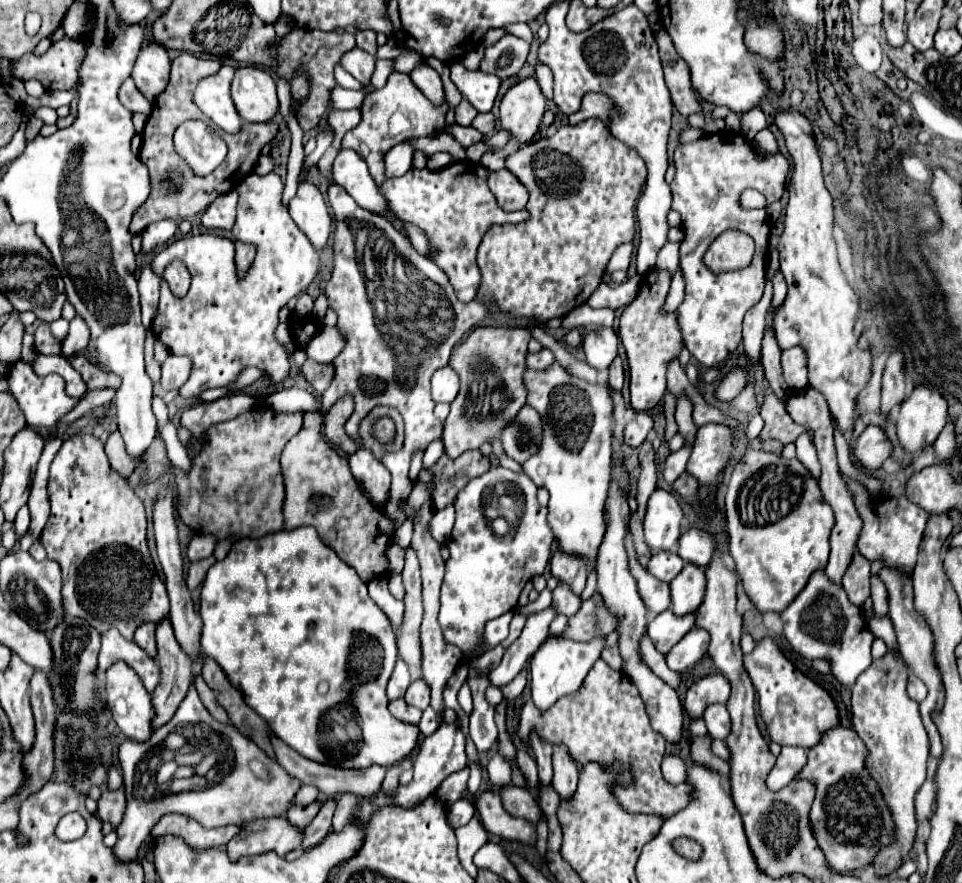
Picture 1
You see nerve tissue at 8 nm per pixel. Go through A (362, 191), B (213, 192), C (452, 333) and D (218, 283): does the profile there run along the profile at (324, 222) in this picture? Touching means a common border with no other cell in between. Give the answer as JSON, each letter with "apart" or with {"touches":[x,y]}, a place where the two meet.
{"A":"apart","B":"apart","C":{"touches":[333,224]},"D":{"touches":[301,230]}}

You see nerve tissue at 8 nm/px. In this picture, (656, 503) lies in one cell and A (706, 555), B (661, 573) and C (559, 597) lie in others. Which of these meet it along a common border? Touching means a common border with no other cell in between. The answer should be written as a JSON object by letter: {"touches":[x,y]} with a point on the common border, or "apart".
{"A":{"touches":[677,541]},"B":{"touches":[663,550]},"C":"apart"}

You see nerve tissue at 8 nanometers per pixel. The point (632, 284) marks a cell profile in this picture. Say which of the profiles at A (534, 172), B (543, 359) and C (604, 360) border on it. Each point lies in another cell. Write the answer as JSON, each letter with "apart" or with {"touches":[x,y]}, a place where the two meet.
{"A":{"touches":[592,293]},"B":"apart","C":"apart"}

